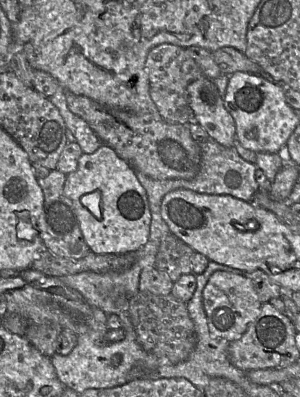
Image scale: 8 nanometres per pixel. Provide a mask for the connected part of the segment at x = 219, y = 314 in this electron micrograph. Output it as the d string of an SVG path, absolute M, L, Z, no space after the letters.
M215 271L203 289L203 306L211 332L229 342L238 340L258 317L260 302L252 282L244 274Z

